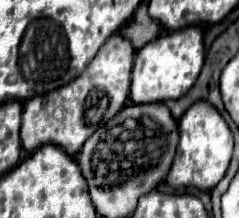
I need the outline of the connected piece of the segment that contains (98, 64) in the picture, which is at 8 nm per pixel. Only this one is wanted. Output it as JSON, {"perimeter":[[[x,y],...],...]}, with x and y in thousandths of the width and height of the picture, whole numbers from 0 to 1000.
{"perimeter":[[[477,156],[410,229],[360,321],[293,385],[209,422],[201,440],[142,440],[100,477],[84,633],[100,688],[134,697],[184,661],[251,670],[285,716],[318,716],[351,670],[385,596],[444,569],[485,514],[502,514],[544,422],[544,330],[561,303],[561,220],[544,183]]]}

